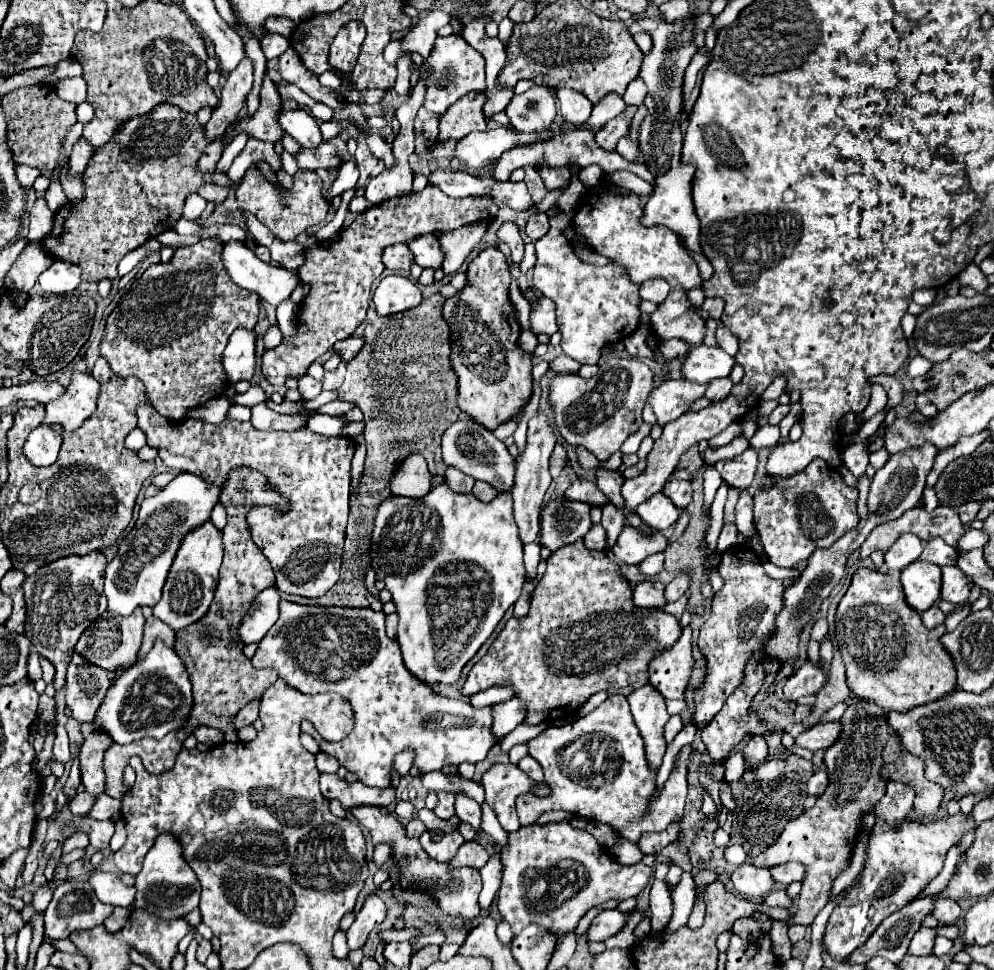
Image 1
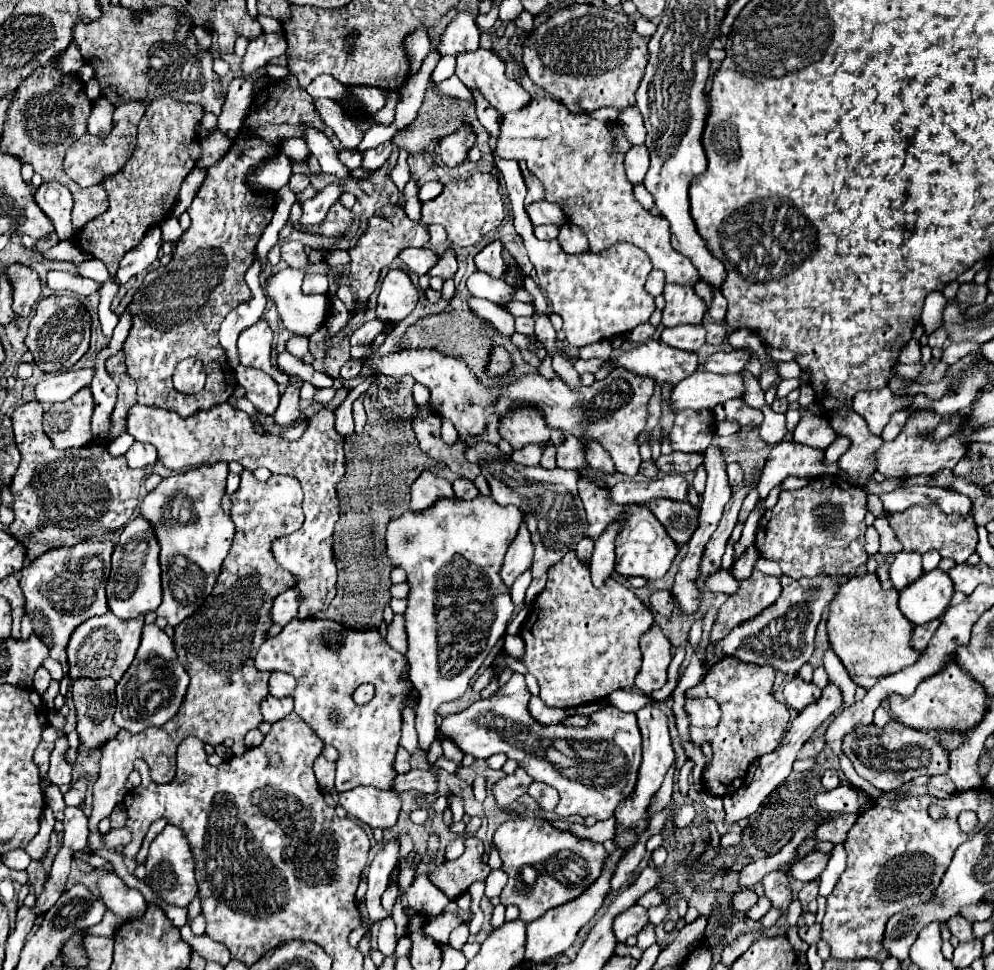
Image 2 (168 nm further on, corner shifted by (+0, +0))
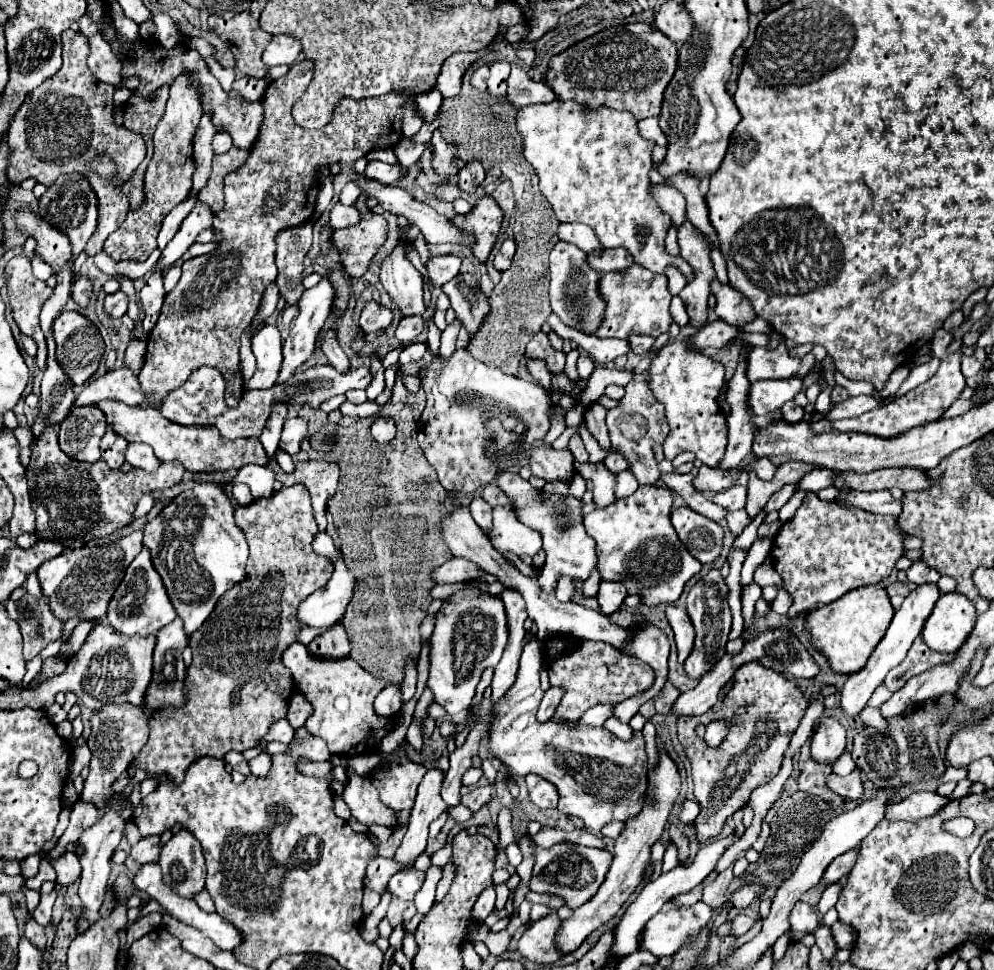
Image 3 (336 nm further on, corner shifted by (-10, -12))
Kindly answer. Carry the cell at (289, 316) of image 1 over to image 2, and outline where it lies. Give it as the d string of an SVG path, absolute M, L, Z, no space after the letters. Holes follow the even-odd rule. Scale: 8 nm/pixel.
M291 335L287 339L287 351L295 355L306 364L313 365L314 358L309 352L309 337L303 335Z

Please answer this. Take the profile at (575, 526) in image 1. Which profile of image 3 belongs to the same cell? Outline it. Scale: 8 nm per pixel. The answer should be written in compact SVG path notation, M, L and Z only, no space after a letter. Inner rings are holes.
M501 473L497 483L507 497L513 501L519 519L531 527L535 527L543 535L543 549L547 551L547 559L543 569L539 571L539 585L545 593L553 593L557 587L557 575L569 575L577 581L585 581L591 571L597 569L597 555L595 555L595 541L585 533L583 519L581 519L581 501L573 497L561 497L551 495L547 499L541 497L541 491L537 491L529 481L525 481L517 473ZM551 519L551 521L541 521Z

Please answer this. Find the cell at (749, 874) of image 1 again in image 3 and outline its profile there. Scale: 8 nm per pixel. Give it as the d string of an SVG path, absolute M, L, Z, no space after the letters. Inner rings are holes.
M797 901L791 911L791 929L799 933L815 933L815 929L821 925L821 915L807 903Z

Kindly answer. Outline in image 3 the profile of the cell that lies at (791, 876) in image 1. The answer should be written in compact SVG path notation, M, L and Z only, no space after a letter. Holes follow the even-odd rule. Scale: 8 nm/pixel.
M853 849L851 853L845 853L843 857L837 857L825 871L823 875L823 883L825 885L831 885L831 883L837 883L839 879L843 879L855 865L857 861L857 849Z

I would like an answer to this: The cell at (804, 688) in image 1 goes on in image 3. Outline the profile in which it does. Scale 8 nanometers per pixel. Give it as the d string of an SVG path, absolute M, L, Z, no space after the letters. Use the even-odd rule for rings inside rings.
M823 717L819 727L813 733L813 741L811 741L811 759L815 763L825 763L831 765L835 763L835 759L839 755L843 755L847 745L847 731L845 727L835 721L835 719L827 719Z

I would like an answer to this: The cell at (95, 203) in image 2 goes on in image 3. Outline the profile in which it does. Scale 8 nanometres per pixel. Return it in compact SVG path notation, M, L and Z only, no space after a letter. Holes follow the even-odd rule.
M65 29L63 31L63 67L59 69L59 73L55 73L55 77L51 77L51 81L43 81L43 85L39 85L37 89L27 93L27 101L23 101L23 105L17 109L17 113L9 125L7 139L9 139L11 151L13 151L11 165L9 165L9 181L15 185L19 185L27 177L33 177L39 183L49 187L63 173L83 171L87 167L87 163L97 155L107 155L115 163L115 173L107 179L99 177L93 169L87 169L87 173L85 173L93 191L99 197L99 225L97 225L99 229L91 235L91 239L87 241L87 247L85 247L87 255L95 255L97 251L103 249L105 239L115 229L119 229L119 225L125 221L125 217L129 213L129 199L121 191L121 187L129 181L129 177L139 167L139 163L145 159L145 141L143 141L143 137L137 137L133 131L115 125L115 121L113 121L115 87L109 83L101 83L93 77L93 73L87 67L87 55L89 55L87 37L83 37L81 33L73 33L71 29Z

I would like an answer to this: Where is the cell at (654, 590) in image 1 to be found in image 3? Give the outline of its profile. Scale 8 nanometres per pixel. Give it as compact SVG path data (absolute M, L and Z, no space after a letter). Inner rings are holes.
M667 605L667 619L669 619L669 623L673 627L673 633L675 633L679 663L683 665L687 655L691 653L691 645L693 645L693 639L695 639L695 629L691 625L691 619L687 617L687 611L679 609L675 605Z

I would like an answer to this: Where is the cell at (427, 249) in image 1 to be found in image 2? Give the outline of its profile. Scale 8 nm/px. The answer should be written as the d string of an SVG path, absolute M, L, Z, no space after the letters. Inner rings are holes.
M445 249L441 255L439 255L439 261L437 265L433 265L433 269L429 269L429 275L439 275L443 279L449 279L453 277L457 271L457 257L455 257L455 251L453 249Z

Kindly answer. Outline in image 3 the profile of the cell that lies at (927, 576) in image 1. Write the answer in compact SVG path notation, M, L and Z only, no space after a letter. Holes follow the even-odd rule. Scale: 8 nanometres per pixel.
M947 593L939 597L921 635L933 651L955 655L971 635L975 621L975 605L961 593Z

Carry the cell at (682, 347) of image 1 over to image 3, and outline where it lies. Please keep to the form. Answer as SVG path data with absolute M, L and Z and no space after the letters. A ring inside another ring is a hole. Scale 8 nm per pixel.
M717 319L717 321L707 323L705 327L701 327L699 333L695 337L691 337L691 349L697 349L697 351L701 351L705 347L721 349L729 341L733 341L737 335L739 335L739 331L735 327Z

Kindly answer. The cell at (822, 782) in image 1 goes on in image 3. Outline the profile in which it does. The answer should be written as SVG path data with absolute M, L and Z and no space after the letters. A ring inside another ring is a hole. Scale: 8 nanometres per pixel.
M855 769L851 775L847 777L839 777L835 773L831 773L825 781L825 787L831 789L833 793L841 795L843 799L849 799L849 801L855 801L863 795L863 779L861 779L861 771Z

